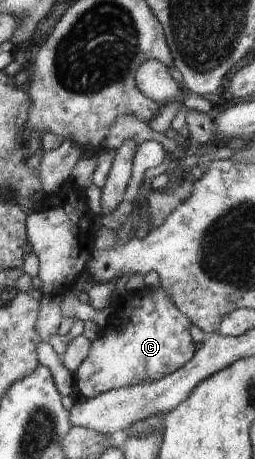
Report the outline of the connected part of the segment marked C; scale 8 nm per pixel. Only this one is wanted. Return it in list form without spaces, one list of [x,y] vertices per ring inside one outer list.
[[[132,286],[128,293],[119,296],[117,300],[112,299],[107,304],[113,310],[113,318],[117,320],[113,328],[107,332],[105,328],[98,331],[98,337],[91,341],[89,352],[75,370],[73,377],[77,388],[77,395],[83,399],[90,399],[101,395],[104,392],[119,389],[121,387],[138,385],[145,380],[157,381],[177,369],[180,369],[186,362],[191,360],[197,345],[189,336],[188,328],[192,324],[187,320],[169,300],[169,296],[163,294],[160,286],[138,287]]]

